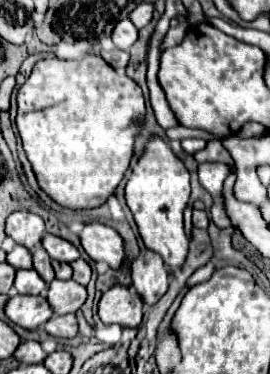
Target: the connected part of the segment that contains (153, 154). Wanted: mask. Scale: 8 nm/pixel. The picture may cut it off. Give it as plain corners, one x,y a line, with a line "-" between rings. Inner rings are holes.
154,137
132,169
126,183
126,203
134,215
144,245
158,253
170,275
180,271
188,257
188,239
184,235
182,213
190,199
190,175
184,163
172,153
170,145

